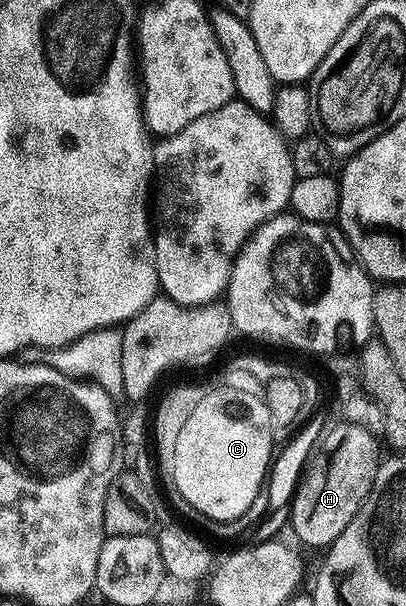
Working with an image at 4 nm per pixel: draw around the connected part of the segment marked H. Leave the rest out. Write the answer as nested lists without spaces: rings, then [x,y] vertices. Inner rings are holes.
[[[340,422],[341,424],[330,423],[324,429],[321,436],[314,442],[313,449],[309,454],[309,460],[302,470],[301,480],[297,484],[297,490],[291,501],[293,508],[293,532],[309,548],[328,549],[330,544],[347,530],[347,522],[355,518],[359,506],[367,498],[367,494],[373,489],[379,455],[377,456],[378,437],[369,433],[363,425],[352,422]]]

